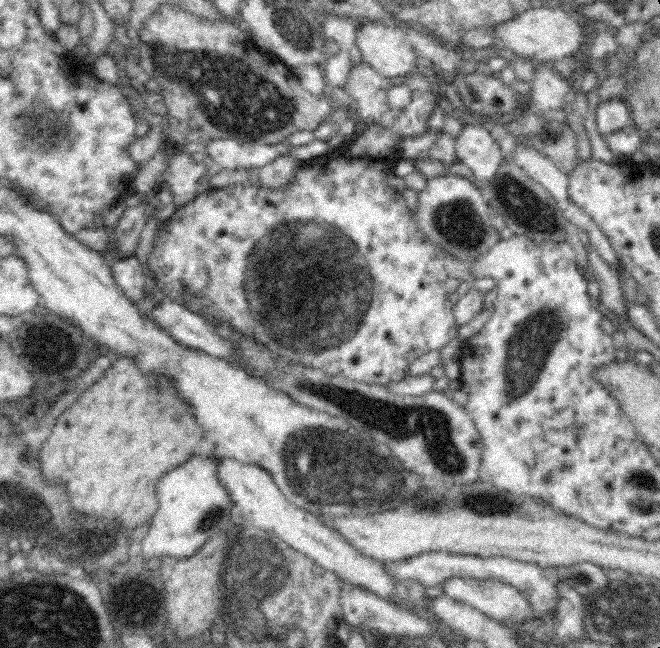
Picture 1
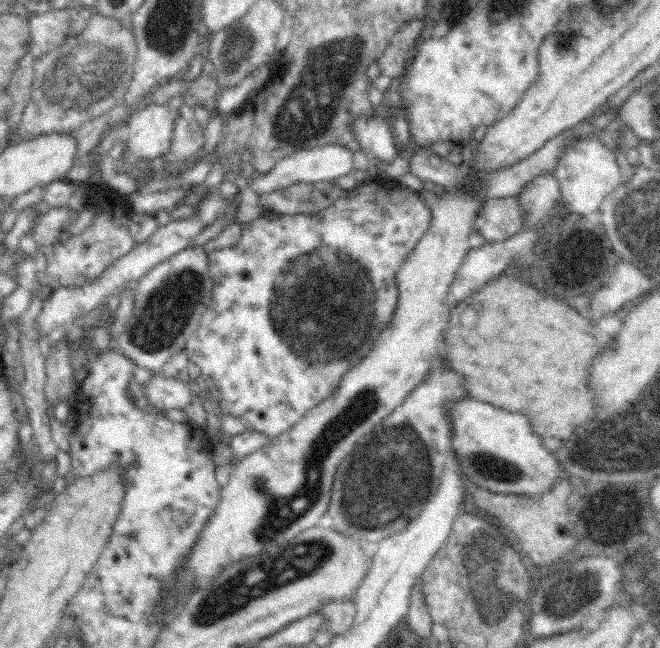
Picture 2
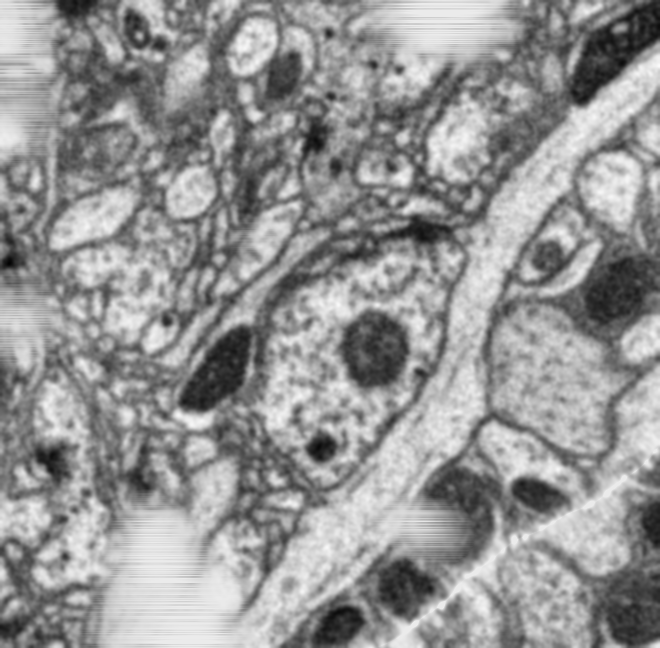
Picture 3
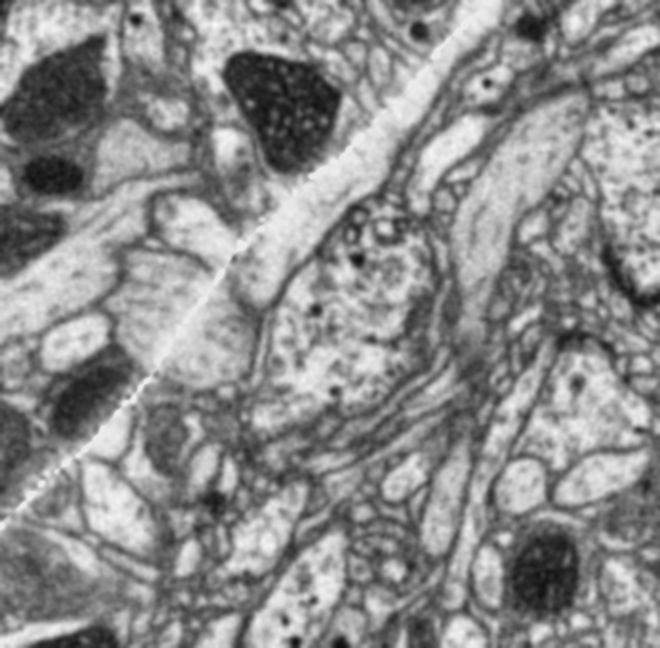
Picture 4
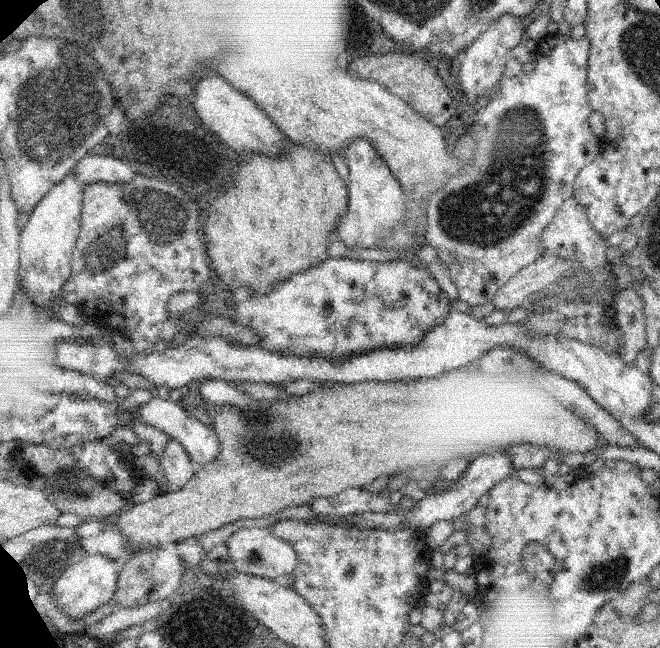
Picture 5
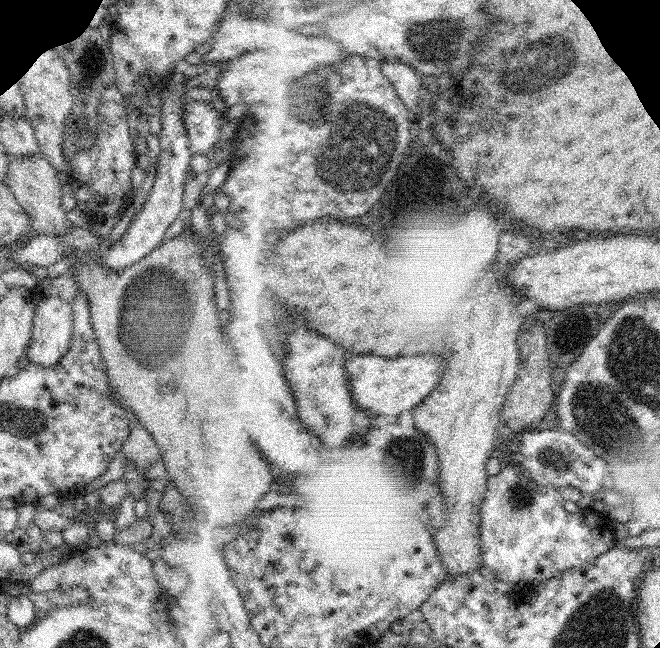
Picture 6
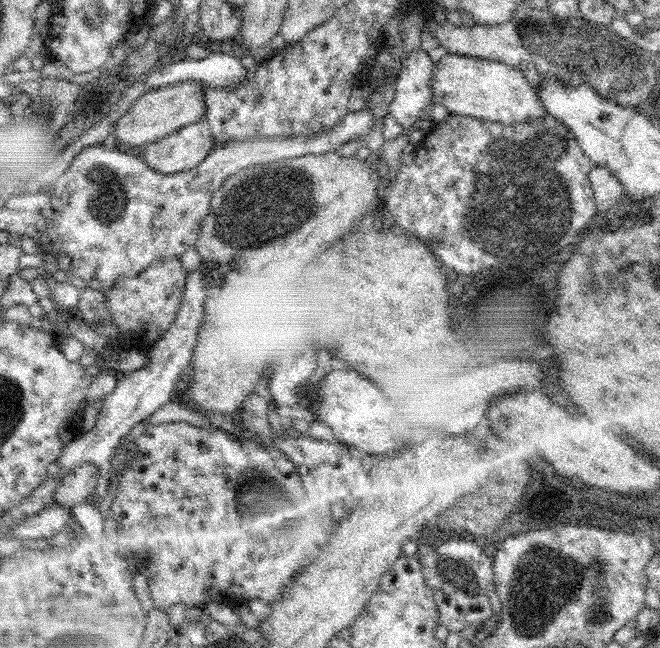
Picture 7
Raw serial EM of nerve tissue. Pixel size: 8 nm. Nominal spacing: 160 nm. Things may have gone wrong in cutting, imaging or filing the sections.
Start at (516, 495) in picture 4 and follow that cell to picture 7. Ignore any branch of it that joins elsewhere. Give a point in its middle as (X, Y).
(184, 150)

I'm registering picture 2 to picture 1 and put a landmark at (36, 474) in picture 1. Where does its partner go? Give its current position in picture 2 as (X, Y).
(646, 361)

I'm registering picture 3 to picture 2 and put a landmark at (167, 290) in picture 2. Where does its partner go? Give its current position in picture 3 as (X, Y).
(213, 345)

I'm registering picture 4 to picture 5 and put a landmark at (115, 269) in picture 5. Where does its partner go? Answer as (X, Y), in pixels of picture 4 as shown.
(190, 485)

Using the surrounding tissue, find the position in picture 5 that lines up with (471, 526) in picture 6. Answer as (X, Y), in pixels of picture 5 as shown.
(534, 169)

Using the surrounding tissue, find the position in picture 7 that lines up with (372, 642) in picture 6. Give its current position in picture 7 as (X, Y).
(209, 598)

